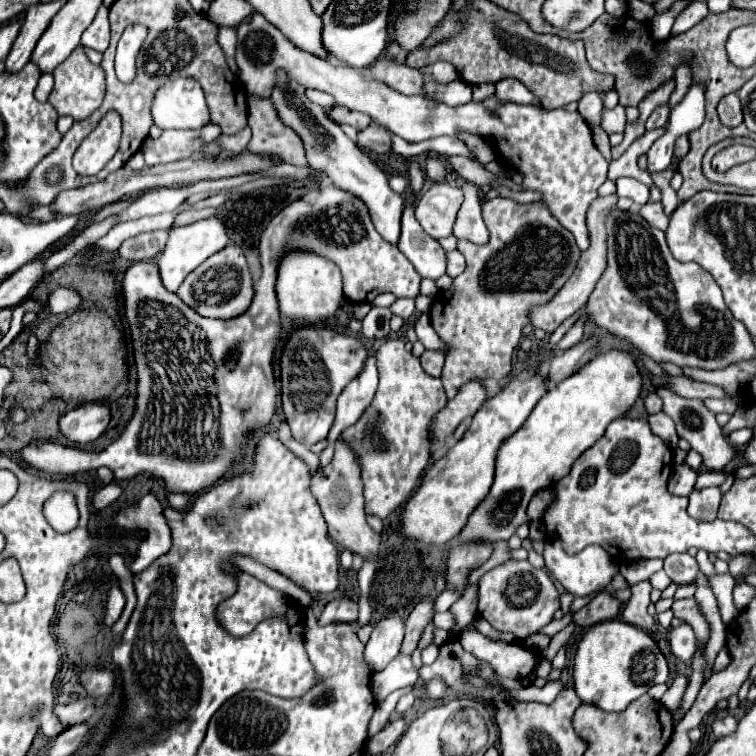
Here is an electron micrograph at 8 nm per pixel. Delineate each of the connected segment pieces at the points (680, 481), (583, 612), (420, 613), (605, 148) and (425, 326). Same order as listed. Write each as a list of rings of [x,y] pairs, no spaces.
[[[685,462],[677,464],[673,470],[673,476],[669,478],[668,490],[677,496],[689,496],[693,490],[695,478],[697,478],[697,472],[691,470]]]
[[[607,590],[598,593],[586,606],[573,613],[573,622],[582,628],[603,620],[613,619],[619,613],[619,599]]]
[[[421,600],[405,622],[405,638],[403,638],[401,654],[407,654],[407,656],[413,654],[413,650],[417,648],[419,636],[431,618],[433,618],[433,600]]]
[[[591,126],[591,132],[593,132],[593,138],[595,138],[595,146],[603,152],[603,156],[607,160],[611,160],[611,146],[609,146],[609,136],[599,128],[599,126]]]
[[[421,314],[421,316],[419,316],[419,320],[417,320],[417,324],[415,324],[415,332],[417,332],[419,342],[421,342],[427,350],[439,350],[439,352],[443,352],[443,354],[449,352],[449,346],[437,336],[437,332],[433,330],[427,314]]]

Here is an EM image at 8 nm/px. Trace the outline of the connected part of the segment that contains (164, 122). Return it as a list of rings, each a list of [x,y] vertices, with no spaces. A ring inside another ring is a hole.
[[[181,78],[163,84],[153,96],[151,116],[155,126],[161,130],[195,130],[209,124],[205,94],[193,78]]]

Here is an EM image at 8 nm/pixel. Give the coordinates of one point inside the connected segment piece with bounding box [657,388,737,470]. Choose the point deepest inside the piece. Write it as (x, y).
(695, 422)

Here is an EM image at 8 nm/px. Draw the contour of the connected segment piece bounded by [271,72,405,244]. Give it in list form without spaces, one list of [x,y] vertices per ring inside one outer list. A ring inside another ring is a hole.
[[[277,72],[277,88],[271,92],[273,106],[277,108],[279,118],[283,124],[293,128],[297,136],[301,136],[307,152],[307,160],[313,168],[323,170],[337,188],[357,196],[363,204],[369,208],[369,216],[373,218],[375,230],[391,244],[397,244],[399,232],[401,232],[401,214],[405,208],[405,200],[401,194],[393,192],[389,188],[387,176],[375,166],[375,162],[369,158],[369,154],[355,146],[355,142],[341,130],[341,126],[329,122],[327,110],[319,104],[313,104],[305,96],[305,88],[297,84],[295,80],[289,82],[285,72]]]

